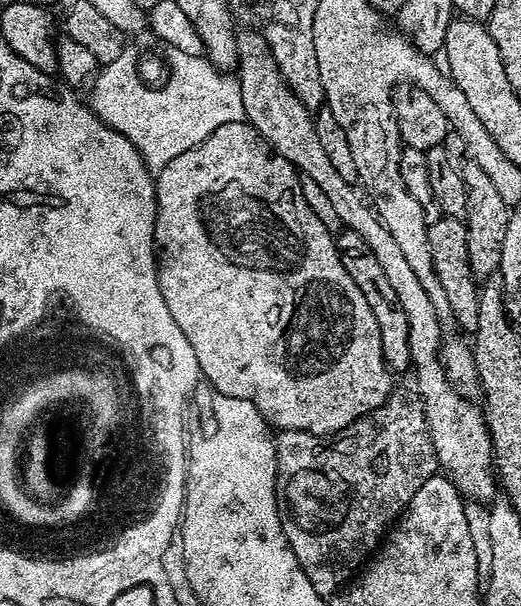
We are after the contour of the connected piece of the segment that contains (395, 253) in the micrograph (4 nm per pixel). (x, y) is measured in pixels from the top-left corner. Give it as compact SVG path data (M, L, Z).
M257 29L238 30L236 77L240 84L240 96L244 96L245 121L254 126L260 136L264 136L266 143L276 153L291 162L302 178L311 178L319 186L320 192L324 192L324 196L328 196L332 203L339 223L354 232L364 244L368 244L380 268L384 268L388 284L392 284L392 292L396 292L396 300L400 308L404 308L404 316L408 316L410 365L412 374L418 377L416 393L424 404L428 432L441 473L453 482L463 499L474 504L489 503L495 497L494 490L496 494L494 443L490 441L490 429L486 427L483 411L479 407L477 410L468 399L458 395L461 393L442 366L440 347L444 341L444 326L439 322L436 308L432 308L432 300L428 300L428 294L424 292L424 286L417 279L416 272L412 272L404 252L400 252L396 240L392 240L392 232L384 228L369 201L352 183L344 180L344 176L340 176L340 172L336 172L336 168L328 161L324 144L320 144L316 137L311 111L290 90L284 76L280 76L276 60L272 60L270 55L270 45Z

